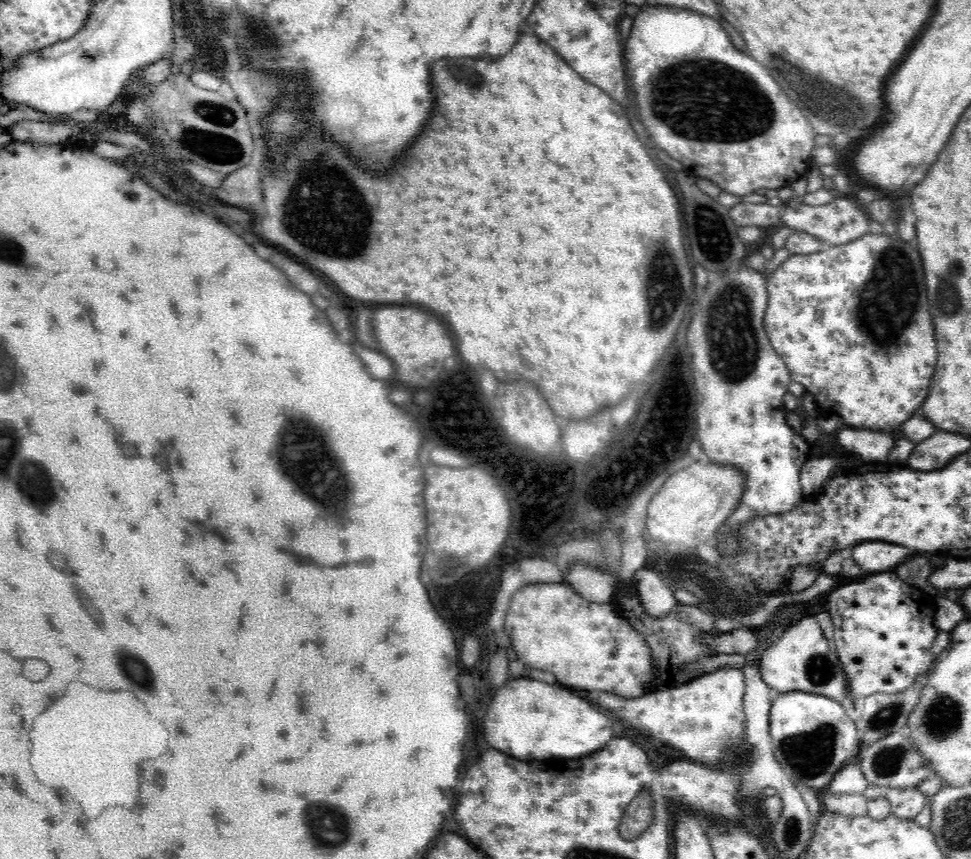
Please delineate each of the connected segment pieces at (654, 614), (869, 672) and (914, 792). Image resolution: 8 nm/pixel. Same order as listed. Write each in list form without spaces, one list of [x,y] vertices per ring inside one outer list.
[[[646,566],[633,574],[633,584],[645,610],[652,618],[662,618],[672,610],[676,597],[667,582],[659,579],[658,573]]]
[[[895,572],[870,574],[862,582],[835,586],[828,592],[834,648],[848,677],[848,696],[857,704],[875,692],[903,691],[932,668],[932,644],[939,631],[934,624],[934,600],[929,593],[900,580]]]
[[[915,787],[891,788],[885,796],[891,804],[891,813],[902,820],[914,820],[926,806],[928,796]]]

